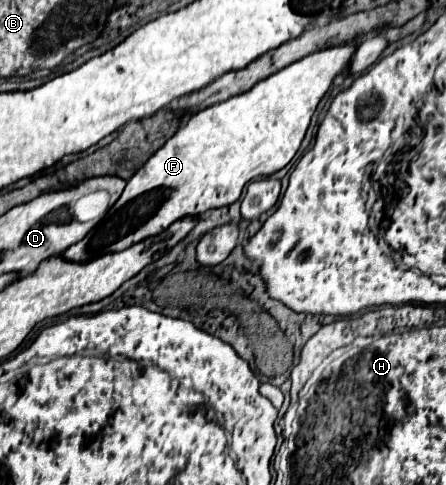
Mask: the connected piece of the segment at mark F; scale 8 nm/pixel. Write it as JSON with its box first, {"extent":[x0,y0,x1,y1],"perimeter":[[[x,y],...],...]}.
{"extent":[66,42,358,262],"perimeter":[[[350,42],[318,50],[314,54],[304,56],[302,60],[292,62],[290,66],[272,74],[270,78],[258,82],[248,92],[242,92],[224,100],[222,104],[214,104],[206,110],[196,112],[158,152],[154,152],[154,156],[146,162],[146,168],[138,170],[128,180],[114,208],[110,208],[106,218],[94,230],[90,230],[78,244],[66,250],[66,258],[74,262],[86,262],[106,252],[120,252],[148,236],[164,232],[172,222],[180,220],[182,216],[202,214],[210,208],[220,208],[236,202],[242,194],[242,188],[248,182],[260,176],[272,176],[274,172],[282,170],[298,152],[308,124],[312,120],[312,114],[316,112],[316,106],[324,98],[324,94],[330,90],[338,76],[348,74],[356,48],[358,44]]]}

